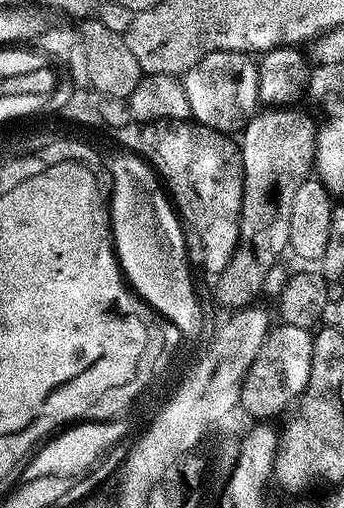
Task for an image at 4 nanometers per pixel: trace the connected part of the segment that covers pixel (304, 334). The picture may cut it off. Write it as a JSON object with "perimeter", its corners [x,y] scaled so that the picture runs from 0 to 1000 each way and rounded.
{"perimeter":[[[808,638],[773,659],[733,724],[721,724],[692,781],[701,805],[718,807],[738,827],[797,827],[831,797],[875,783],[890,770],[895,740],[907,732],[907,677],[913,657],[884,642]]]}

